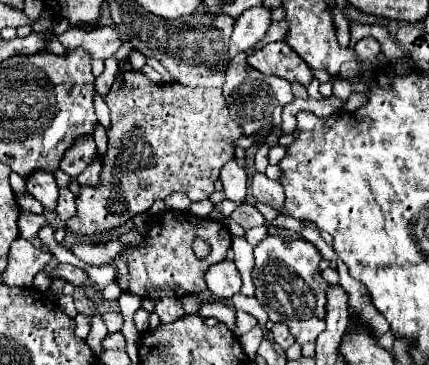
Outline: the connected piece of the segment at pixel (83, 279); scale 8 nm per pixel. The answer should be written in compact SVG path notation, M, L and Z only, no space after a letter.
M59 264L59 268L55 268L55 276L61 276L63 280L75 284L75 286L91 286L95 288L95 284L87 278L87 274L77 268L77 266L71 266L71 264Z

